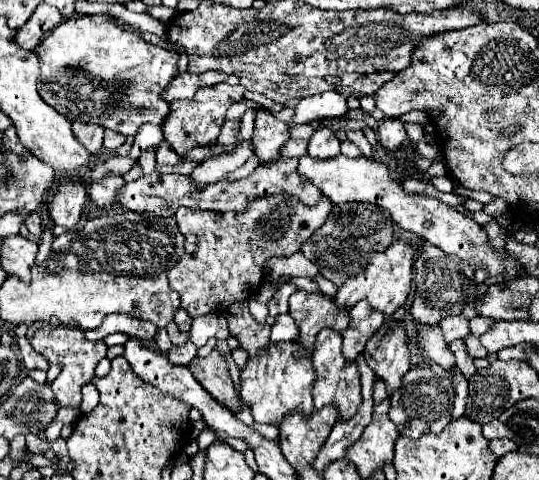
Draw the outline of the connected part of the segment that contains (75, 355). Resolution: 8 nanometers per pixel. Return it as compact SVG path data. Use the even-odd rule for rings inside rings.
M42 328L29 340L31 346L41 352L49 362L59 362L61 374L53 380L51 390L55 394L55 398L63 404L63 406L79 406L81 402L81 388L83 384L87 384L93 378L95 366L99 364L101 358L107 355L107 345L103 340L91 342L84 337L82 331L76 328ZM49 334L53 334L53 338L49 338Z

